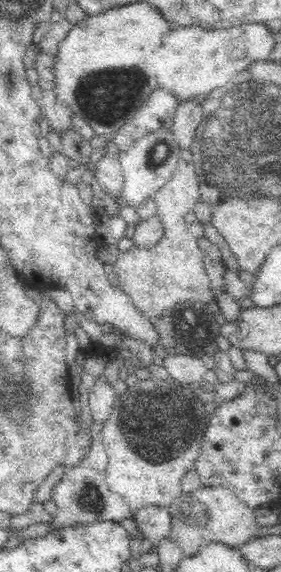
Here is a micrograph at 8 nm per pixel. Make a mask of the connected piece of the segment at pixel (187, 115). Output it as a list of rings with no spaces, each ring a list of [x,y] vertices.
[[[185,98],[179,104],[171,129],[181,149],[192,147],[197,129],[203,120],[204,107],[199,98]]]

